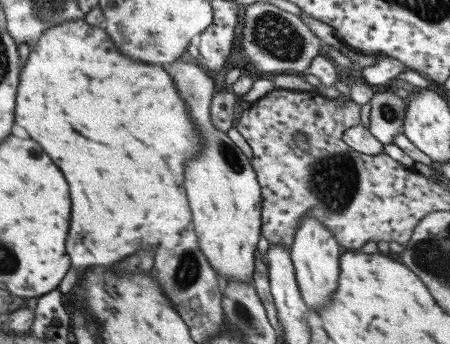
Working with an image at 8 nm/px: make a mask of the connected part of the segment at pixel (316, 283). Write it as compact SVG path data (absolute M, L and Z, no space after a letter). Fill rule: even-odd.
M307 217L295 229L293 243L289 249L295 281L303 303L311 309L311 312L323 309L329 303L331 293L337 289L337 277L339 276L339 244L335 241L333 233L327 231L321 225L321 221L317 221L315 217Z

